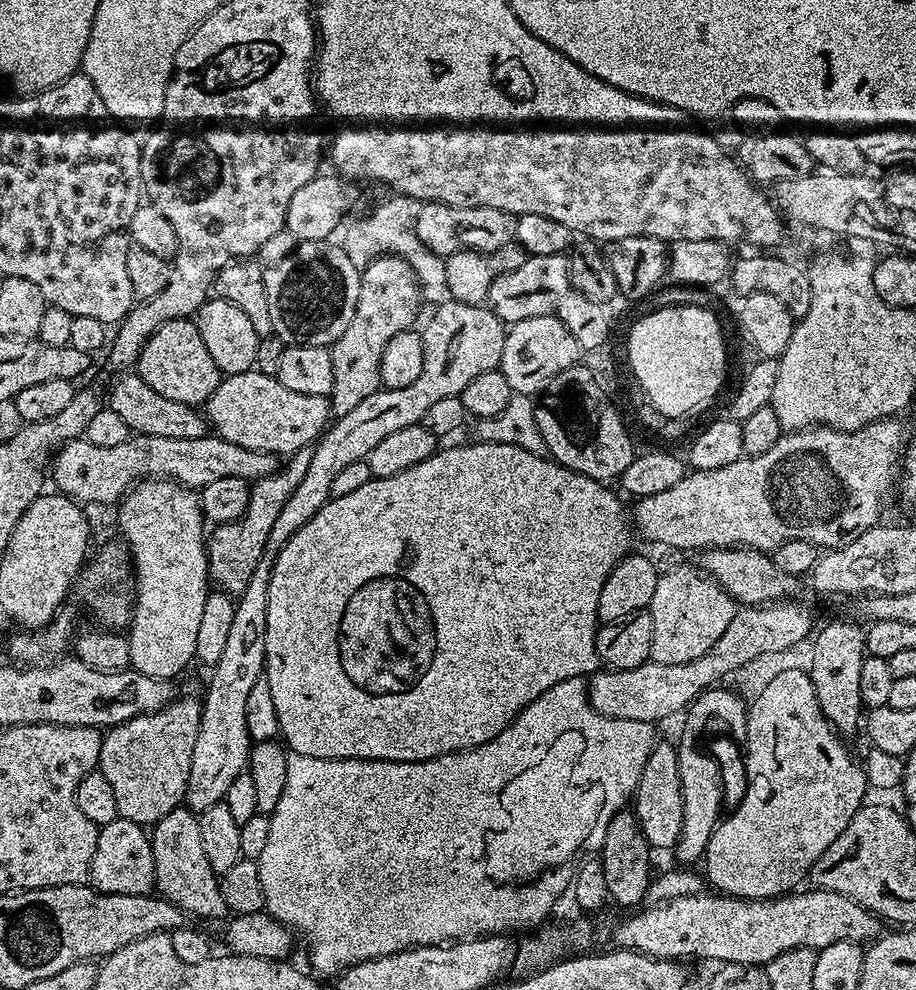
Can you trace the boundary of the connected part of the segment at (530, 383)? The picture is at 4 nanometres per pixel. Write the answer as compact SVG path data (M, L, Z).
M557 316L526 318L526 322L513 324L505 331L498 371L506 378L506 382L510 382L513 393L532 398L543 393L556 376L562 374L562 370L577 367L581 356L578 342L574 342L574 334L562 326Z

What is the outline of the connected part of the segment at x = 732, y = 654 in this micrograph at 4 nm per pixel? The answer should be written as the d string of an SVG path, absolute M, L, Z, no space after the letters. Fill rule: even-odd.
M796 602L741 607L734 614L730 626L722 630L722 638L718 638L718 642L714 642L714 646L702 654L702 658L678 665L649 662L621 672L597 670L591 673L587 681L588 701L598 716L655 725L656 720L664 720L667 716L682 711L687 704L694 703L700 695L703 697L713 687L711 684L715 680L746 667L751 660L768 656L771 652L784 652L787 648L802 643L804 639L807 641L813 631L812 616L802 605L792 603Z

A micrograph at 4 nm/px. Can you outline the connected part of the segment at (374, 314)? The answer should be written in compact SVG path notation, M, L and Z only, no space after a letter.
M380 256L372 260L362 269L361 290L358 295L357 309L354 310L354 318L350 321L350 326L342 333L342 338L338 338L330 345L332 361L334 362L334 386L330 403L333 413L337 417L342 416L354 410L362 398L370 398L381 387L380 382L380 359L384 353L384 348L388 345L388 340L394 338L399 332L407 332L413 327L416 320L416 311L422 305L422 297L419 287L416 283L416 277L413 276L410 266L405 260L397 256Z

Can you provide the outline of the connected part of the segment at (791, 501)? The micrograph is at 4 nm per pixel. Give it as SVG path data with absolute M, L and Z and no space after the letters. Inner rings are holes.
M889 418L886 420L875 420L872 424L866 425L864 428L859 428L854 432L837 432L835 428L826 428L823 426L817 426L814 428L803 428L800 432L784 432L778 438L778 442L774 446L770 446L770 450L766 450L766 454L758 454L757 456L744 456L738 462L730 462L730 466L722 466L722 470L702 470L697 472L695 470L689 471L682 478L682 482L678 482L675 486L670 486L670 490L662 490L662 494L650 494L649 496L641 496L635 501L636 509L631 509L630 520L636 528L645 536L648 540L653 540L656 544L665 544L668 548L696 548L695 550L707 550L709 548L755 548L757 552L763 552L765 554L771 554L775 552L778 546L782 546L786 542L794 542L795 540L804 540L808 544L816 545L817 549L820 550L831 550L841 543L845 538L851 537L853 534L859 534L865 532L868 528L877 527L878 521L881 519L880 511L884 508L884 491L888 488L888 471L892 468L892 463L897 463L898 452L896 456L896 447L900 444L900 424L899 419Z

